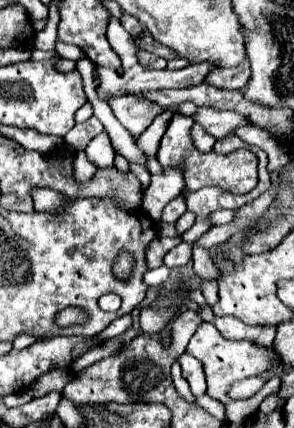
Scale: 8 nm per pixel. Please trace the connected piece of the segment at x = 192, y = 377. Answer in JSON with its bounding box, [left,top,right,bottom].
[179,354,205,396]

